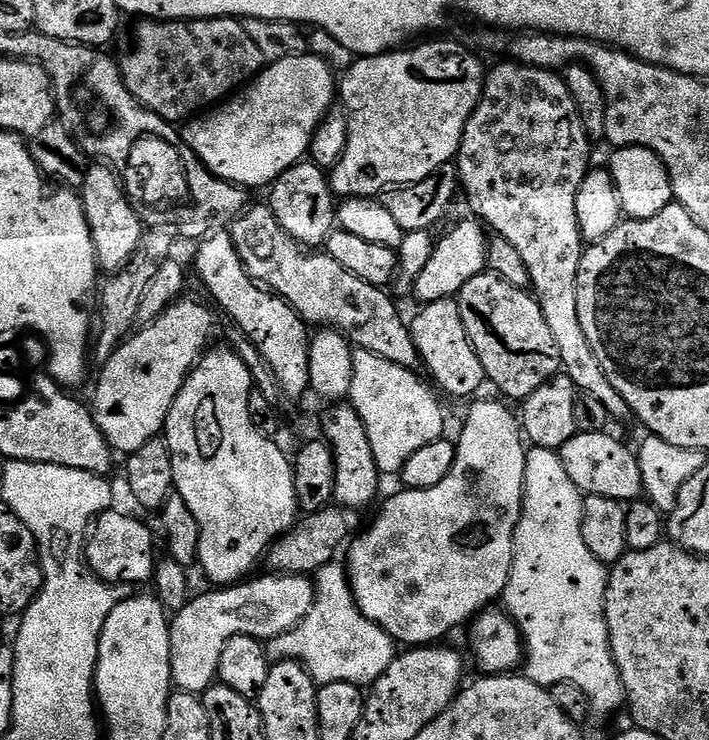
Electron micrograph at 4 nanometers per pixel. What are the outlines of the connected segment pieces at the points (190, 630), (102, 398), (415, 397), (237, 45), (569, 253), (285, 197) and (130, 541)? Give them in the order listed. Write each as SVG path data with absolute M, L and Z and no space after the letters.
M267 575L212 590L216 592L193 595L171 617L170 666L173 685L179 691L203 694L217 683L218 658L222 658L222 649L230 638L249 636L271 642L283 632L298 627L306 614L310 614L316 603L316 590L307 575Z
M181 298L175 304L171 304L152 324L143 325L135 334L129 335L115 354L103 361L101 368L104 369L100 372L96 393L93 394L92 400L90 399L90 411L102 430L104 439L108 441L108 447L117 453L136 452L142 446L146 446L146 442L163 433L170 406L174 406L174 398L178 398L184 380L209 347L208 339L216 328L216 320L206 305L195 304L188 299Z
M356 348L352 357L351 407L355 408L366 426L366 438L370 438L370 450L374 450L374 462L380 473L399 473L410 454L445 435L444 412L436 401L437 393L427 383L424 385L413 369L394 366L394 362L378 358L378 354Z
M144 18L137 24L140 25L132 32L132 49L118 60L121 77L137 102L173 126L193 119L243 89L260 75L266 64L254 39L236 18Z
M507 63L498 65L493 72L491 69L485 75L484 89L480 95L478 106L474 110L474 114L470 114L470 122L466 122L466 130L462 134L460 149L457 150L454 161L458 173L458 184L462 189L462 196L468 199L468 208L472 211L469 213L483 221L495 235L501 236L506 242L510 242L510 246L514 246L514 250L518 250L518 255L522 258L522 262L526 262L526 270L530 274L530 288L535 295L536 301L540 303L542 318L546 318L546 326L550 326L550 334L554 337L554 342L558 346L558 358L560 359L563 375L568 376L570 382L574 382L574 386L583 395L598 398L598 402L602 402L602 406L606 406L609 417L613 421L631 421L633 415L626 398L622 398L622 394L618 394L618 390L614 390L610 378L606 378L606 370L602 370L602 362L598 362L597 356L594 355L594 350L590 350L590 341L586 338L586 330L582 330L582 321L578 318L578 266L582 262L586 247L586 241L578 222L578 190L582 186L586 174L590 171L588 155L591 154L593 145L590 143L586 130L582 126L582 118L578 114L578 106L574 106L574 98L570 98L570 90L566 90L566 82L563 75L556 73L555 76L552 73L555 71L548 68L531 68L525 64Z
M311 162L295 164L290 170L286 170L271 185L272 197L266 200L272 209L274 218L299 244L303 244L309 250L319 249L327 245L328 235L338 224L338 200L332 190L330 176L325 169Z
M109 510L97 517L85 545L88 567L100 580L113 586L140 584L155 575L154 538L151 530L140 520Z

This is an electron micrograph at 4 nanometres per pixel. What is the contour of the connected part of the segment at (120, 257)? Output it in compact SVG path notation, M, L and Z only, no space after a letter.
M96 162L84 172L85 182L78 189L78 195L90 226L90 234L94 238L96 263L100 265L101 273L115 274L126 266L126 262L130 262L130 254L138 250L138 242L144 237L146 228L141 214L129 200L115 167Z

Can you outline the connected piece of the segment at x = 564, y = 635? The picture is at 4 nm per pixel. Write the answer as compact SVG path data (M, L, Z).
M535 446L527 449L524 457L524 505L516 524L512 569L502 597L502 608L512 617L524 640L523 675L549 690L558 682L574 682L574 686L585 692L595 715L612 716L619 708L621 711L625 707L624 683L612 657L604 613L609 569L590 554L586 538L582 538L584 498L578 486L570 482L570 474L566 474L566 466L562 466L557 449Z

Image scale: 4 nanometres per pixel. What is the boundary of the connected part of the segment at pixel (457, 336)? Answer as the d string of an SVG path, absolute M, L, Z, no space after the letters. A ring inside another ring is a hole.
M455 299L430 302L419 310L416 317L411 317L410 327L423 371L432 375L431 383L441 393L475 397L475 392L485 387L486 377L482 362L478 362L478 354L466 334L466 326L462 326L462 310L458 310Z

